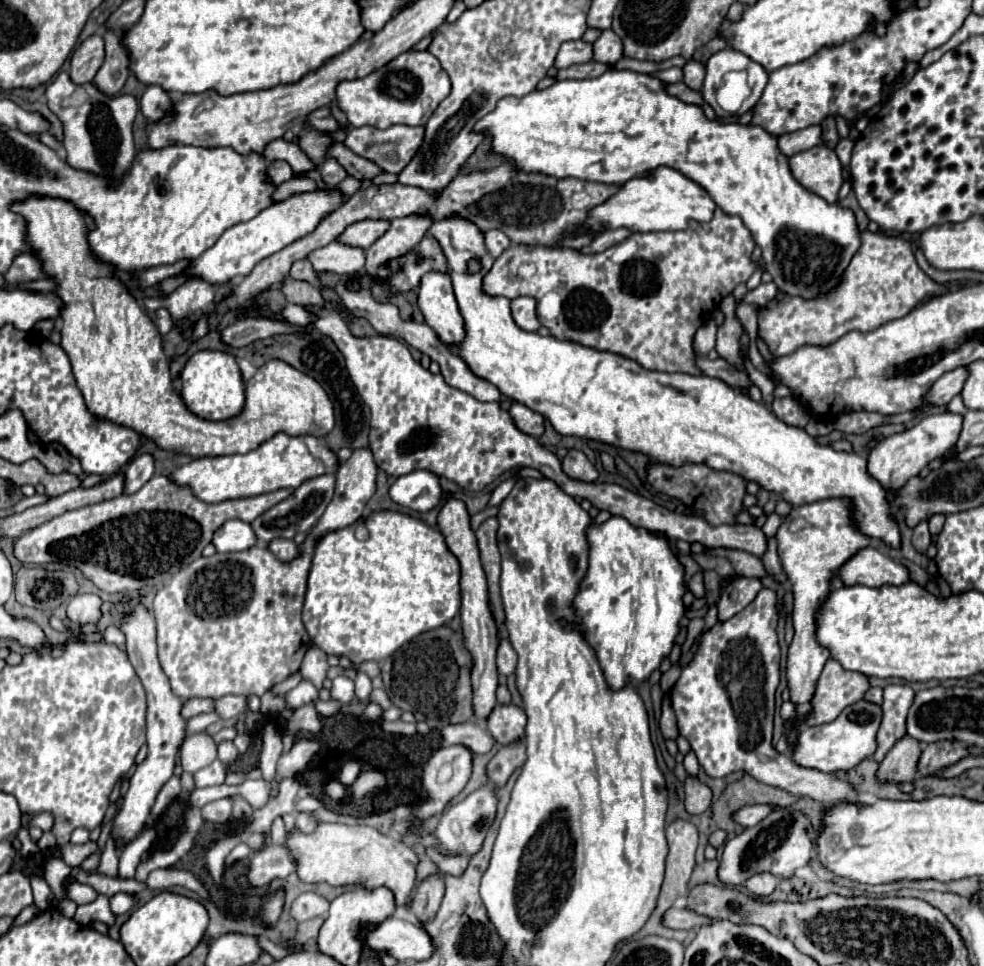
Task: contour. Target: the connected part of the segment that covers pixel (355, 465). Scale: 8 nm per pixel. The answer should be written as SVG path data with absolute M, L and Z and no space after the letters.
M357 449L353 451L353 455L339 467L337 471L337 485L335 485L335 497L333 501L327 505L323 517L319 519L319 523L307 533L305 541L299 545L299 557L295 557L295 561L279 561L265 545L253 545L251 549L247 551L239 551L239 553L215 553L213 557L199 557L195 559L191 565L187 565L187 569L179 571L169 583L165 583L157 595L155 595L155 601L153 601L153 613L155 613L155 621L157 621L157 629L159 629L159 661L161 661L161 667L163 671L167 673L169 681L171 681L171 687L173 687L173 693L179 695L181 699L191 699L191 697L213 697L213 699L219 699L219 697L225 697L229 693L235 693L235 695L257 695L261 697L263 693L271 691L277 683L285 681L289 675L297 673L299 671L299 665L303 663L303 657L307 653L307 649L311 647L311 637L301 621L301 607L303 607L303 599L305 599L305 585L307 585L307 573L309 573L309 567L311 567L311 557L313 557L313 549L315 549L315 543L327 535L329 531L333 529L343 529L351 523L355 523L361 515L363 515L363 509L365 509L365 503L371 499L371 495L375 493L377 489L377 461L375 461L375 455L371 453L371 449Z

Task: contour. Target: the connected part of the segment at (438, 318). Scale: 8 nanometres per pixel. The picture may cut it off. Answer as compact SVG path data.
M425 273L419 283L417 303L425 323L441 337L441 341L457 343L465 337L449 273Z

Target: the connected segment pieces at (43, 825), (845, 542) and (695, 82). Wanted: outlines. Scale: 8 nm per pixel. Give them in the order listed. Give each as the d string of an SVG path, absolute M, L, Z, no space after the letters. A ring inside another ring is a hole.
M44 812L35 816L29 823L30 827L39 826L44 832L51 831L54 825L54 819L50 813Z
M835 499L795 507L793 513L785 517L785 521L781 523L777 531L779 559L793 593L795 637L793 637L793 643L789 645L787 679L791 689L791 701L797 703L797 711L801 715L809 711L809 701L815 691L815 681L821 675L825 661L829 659L827 649L823 649L823 645L815 641L815 609L819 609L819 601L823 601L823 597L831 593L831 579L839 575L839 569L855 553L865 549L871 541L873 541L871 537L863 537L863 533L859 533L859 529L851 525L851 517L847 517L847 505ZM795 517L803 517L807 521L807 527L803 527L797 533L791 533L787 529L787 523Z
M687 61L685 67L683 67L683 73L685 73L685 85L699 91L703 87L703 79L705 79L705 65L701 61Z

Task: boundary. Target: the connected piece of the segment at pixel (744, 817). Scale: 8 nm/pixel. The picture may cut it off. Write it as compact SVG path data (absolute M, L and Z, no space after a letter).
M751 805L751 807L743 807L741 811L735 813L735 821L741 823L743 827L755 827L763 817L767 817L775 809L779 809L779 807L777 805Z

